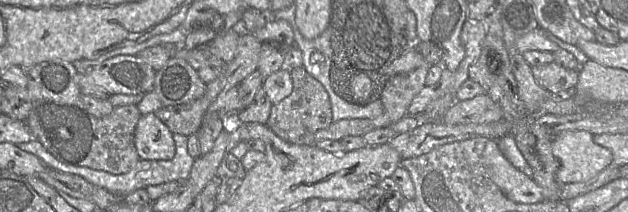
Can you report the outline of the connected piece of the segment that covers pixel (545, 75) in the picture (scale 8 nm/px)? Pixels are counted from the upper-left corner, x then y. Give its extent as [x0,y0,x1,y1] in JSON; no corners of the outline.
[531,61,578,95]

